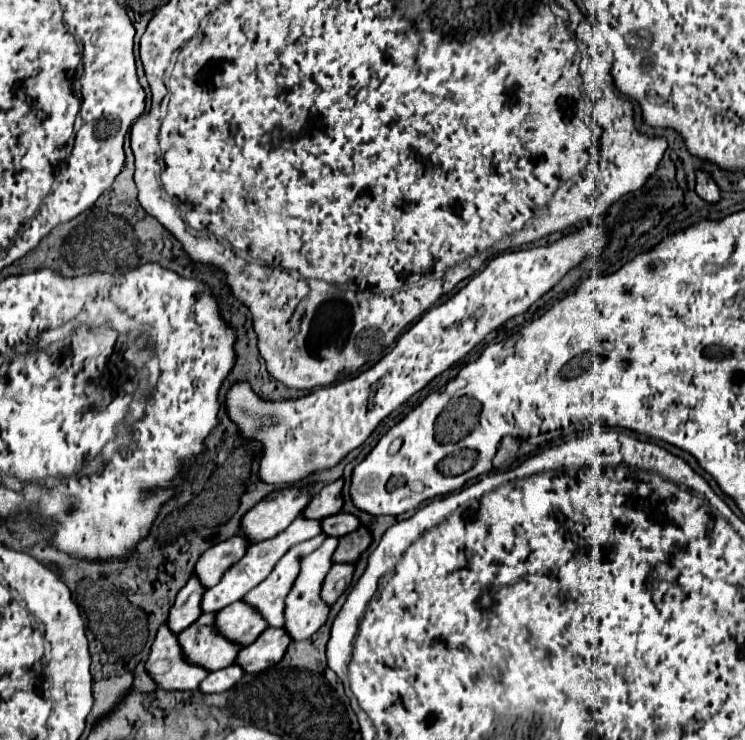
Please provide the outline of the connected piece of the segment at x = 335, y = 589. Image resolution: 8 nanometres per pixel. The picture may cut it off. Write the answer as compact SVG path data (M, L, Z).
M334 563L330 573L326 575L326 581L322 585L322 597L330 605L336 603L336 599L350 587L354 575L354 565L352 563Z

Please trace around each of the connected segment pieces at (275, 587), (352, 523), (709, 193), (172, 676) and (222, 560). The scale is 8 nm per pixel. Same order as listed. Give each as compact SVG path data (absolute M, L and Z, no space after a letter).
M318 535L314 539L308 539L300 545L294 545L278 563L276 569L252 591L244 595L244 601L260 609L264 613L264 619L268 621L270 627L284 627L284 601L286 595L290 593L298 573L300 573L300 563L306 555L316 551L324 543L326 535Z
M336 513L332 517L326 517L322 519L322 525L324 525L324 533L330 535L330 537L344 537L352 531L356 531L360 527L360 519L352 513Z
M696 171L696 193L710 203L716 203L720 199L720 189L708 171Z
M162 623L158 629L146 669L158 681L158 687L172 691L192 691L208 675L208 669L186 661L178 635L168 623Z
M238 533L236 537L222 541L218 545L212 545L200 557L200 563L196 563L194 569L196 575L200 577L200 583L206 585L208 589L214 587L224 577L224 573L244 557L250 545L252 543L248 537L244 537L244 533Z

